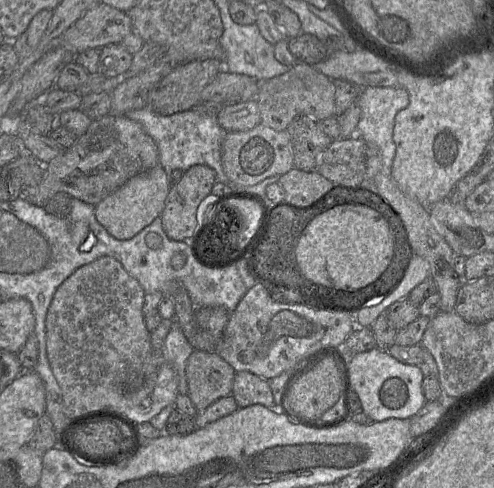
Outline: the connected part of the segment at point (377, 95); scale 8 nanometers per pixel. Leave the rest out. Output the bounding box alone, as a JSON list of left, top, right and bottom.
[356,87,409,175]

